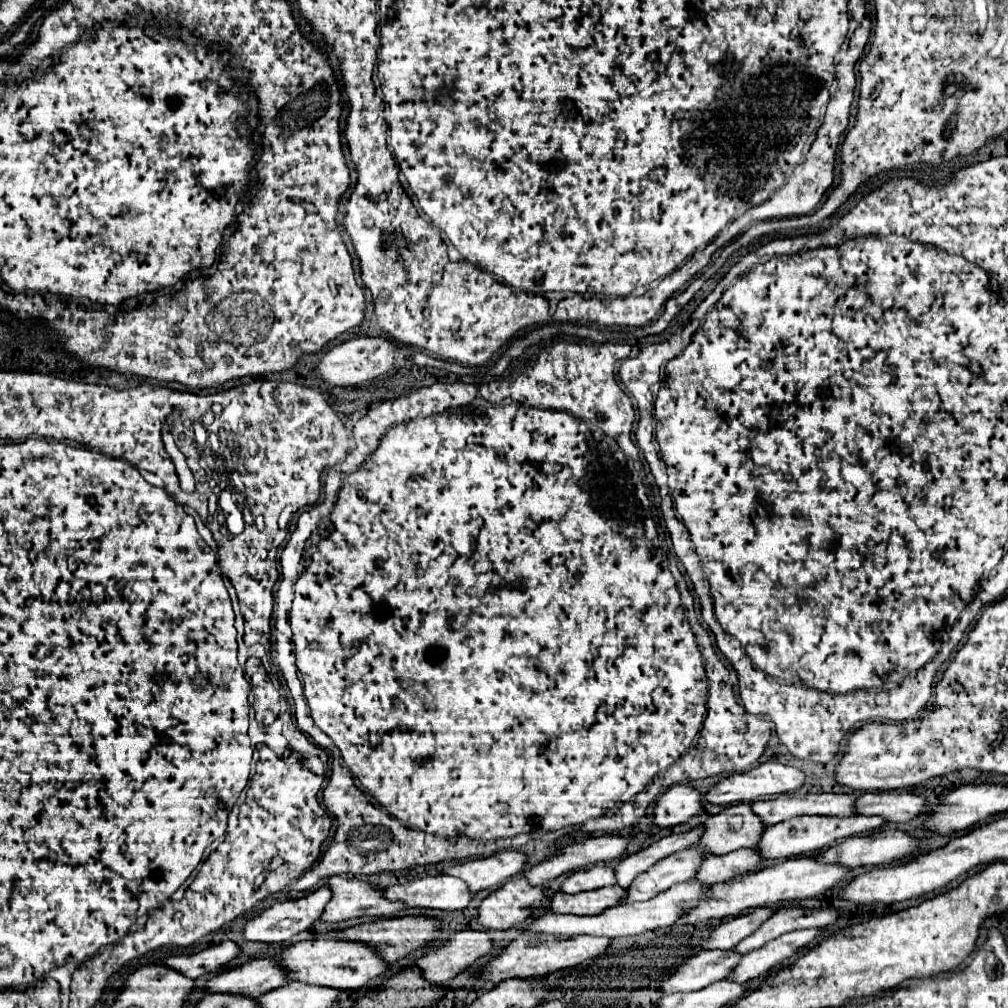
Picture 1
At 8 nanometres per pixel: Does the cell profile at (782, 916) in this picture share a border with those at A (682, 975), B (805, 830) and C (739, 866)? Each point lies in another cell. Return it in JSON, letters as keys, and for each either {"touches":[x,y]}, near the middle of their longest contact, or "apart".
{"A":{"touches":[736,952]},"B":"apart","C":"apart"}

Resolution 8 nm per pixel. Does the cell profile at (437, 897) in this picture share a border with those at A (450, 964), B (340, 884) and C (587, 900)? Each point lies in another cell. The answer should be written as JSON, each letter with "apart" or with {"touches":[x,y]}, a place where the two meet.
{"A":"apart","B":{"touches":[393,901]},"C":"apart"}

